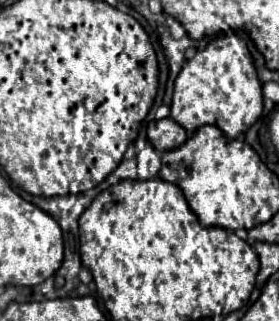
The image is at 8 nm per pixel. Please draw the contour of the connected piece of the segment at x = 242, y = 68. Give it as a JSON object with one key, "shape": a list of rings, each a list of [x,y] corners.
{"shape":[[[223,35],[215,37],[209,41],[209,45],[203,51],[197,51],[193,59],[189,59],[177,81],[175,81],[175,93],[173,93],[173,103],[171,103],[171,117],[189,133],[193,135],[201,125],[217,125],[227,137],[235,139],[239,133],[245,133],[263,113],[263,91],[261,83],[251,59],[251,53],[247,49],[245,39],[239,35]]]}

